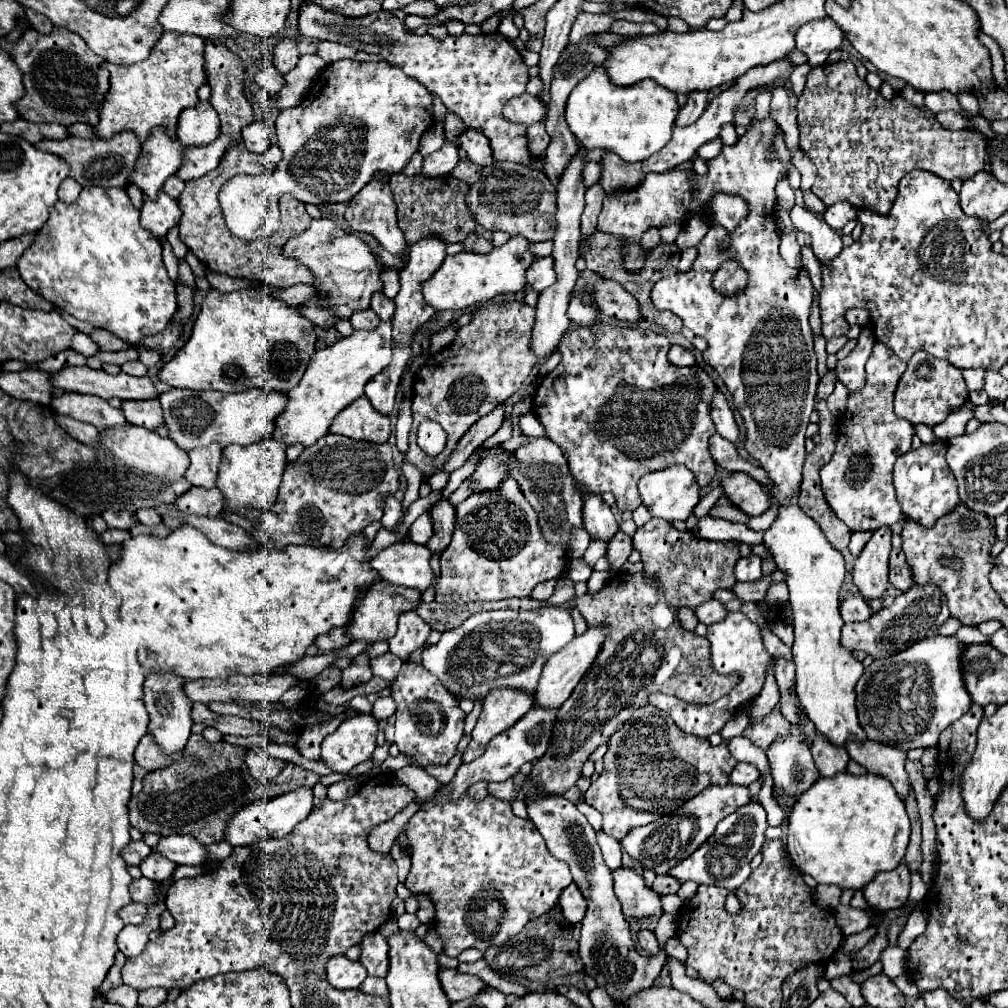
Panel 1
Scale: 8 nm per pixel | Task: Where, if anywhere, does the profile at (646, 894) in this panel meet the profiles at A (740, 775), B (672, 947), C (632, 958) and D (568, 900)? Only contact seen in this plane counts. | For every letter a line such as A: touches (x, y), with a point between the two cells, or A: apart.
A: apart
B: apart
C: touches (616, 896)
D: apart

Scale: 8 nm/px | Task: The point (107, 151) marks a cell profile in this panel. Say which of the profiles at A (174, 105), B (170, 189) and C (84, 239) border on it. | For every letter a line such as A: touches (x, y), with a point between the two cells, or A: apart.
A: touches (120, 132)
B: apart
C: touches (104, 187)

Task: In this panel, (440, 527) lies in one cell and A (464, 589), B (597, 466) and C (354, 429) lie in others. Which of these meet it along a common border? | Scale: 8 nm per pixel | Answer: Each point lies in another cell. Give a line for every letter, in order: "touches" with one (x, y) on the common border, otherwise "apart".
A: touches (452, 530)
B: apart
C: apart

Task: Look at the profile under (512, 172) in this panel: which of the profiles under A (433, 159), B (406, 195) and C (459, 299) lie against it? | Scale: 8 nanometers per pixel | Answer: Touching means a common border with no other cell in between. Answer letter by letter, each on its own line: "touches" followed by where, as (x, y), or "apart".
A: apart
B: touches (467, 207)
C: touches (522, 237)

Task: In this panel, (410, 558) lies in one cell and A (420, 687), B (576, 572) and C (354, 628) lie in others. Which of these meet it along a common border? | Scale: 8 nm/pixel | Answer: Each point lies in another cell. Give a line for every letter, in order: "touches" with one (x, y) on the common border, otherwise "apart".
A: apart
B: apart
C: touches (400, 585)

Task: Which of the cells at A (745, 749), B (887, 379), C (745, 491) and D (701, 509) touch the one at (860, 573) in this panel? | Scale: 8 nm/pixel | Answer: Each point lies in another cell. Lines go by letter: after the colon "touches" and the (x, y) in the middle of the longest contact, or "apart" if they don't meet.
A: apart
B: touches (880, 526)
C: apart
D: apart

